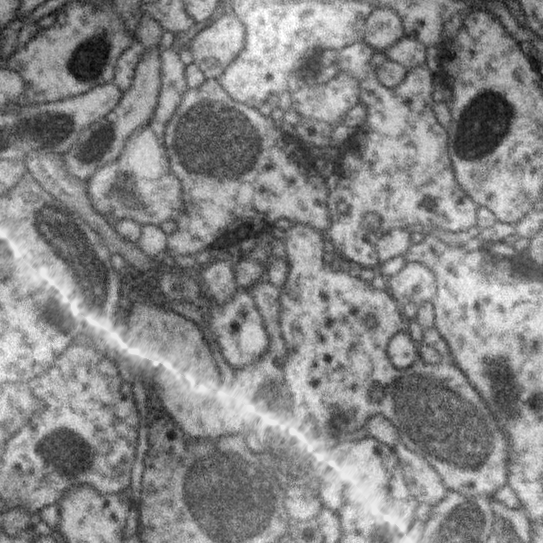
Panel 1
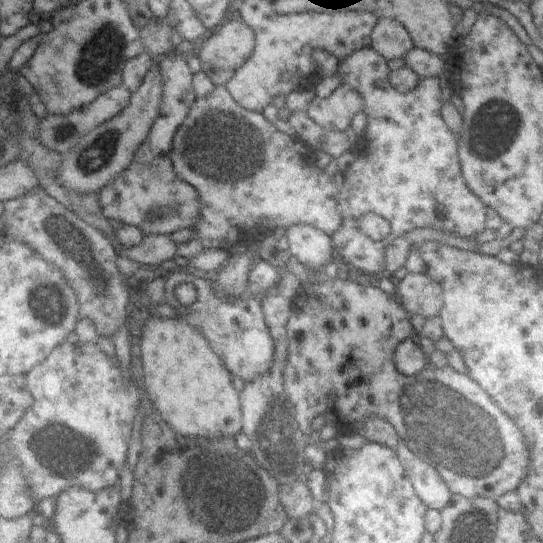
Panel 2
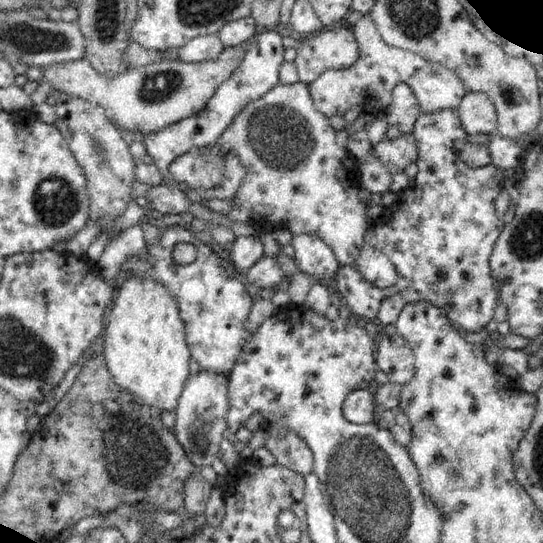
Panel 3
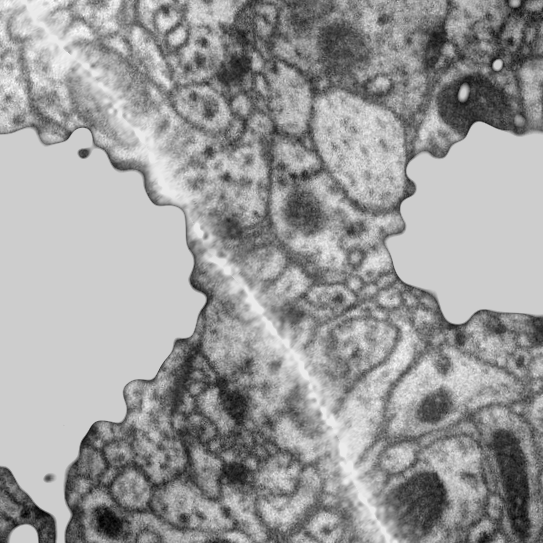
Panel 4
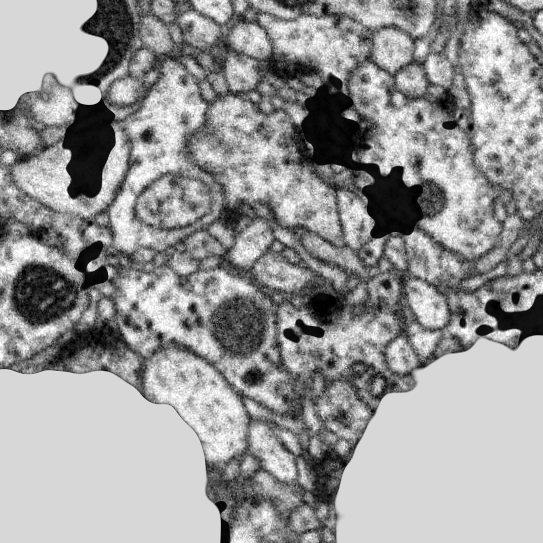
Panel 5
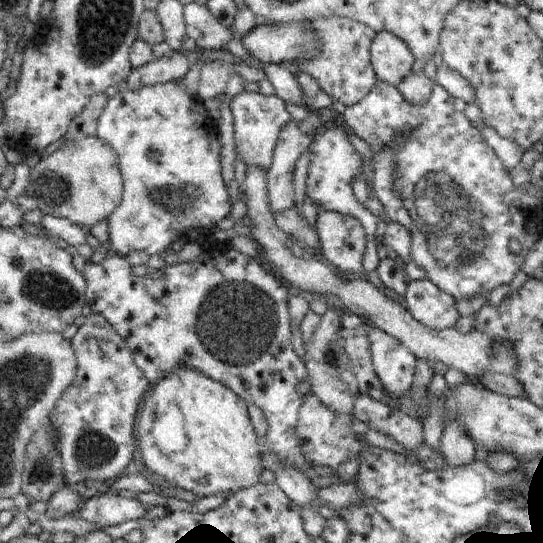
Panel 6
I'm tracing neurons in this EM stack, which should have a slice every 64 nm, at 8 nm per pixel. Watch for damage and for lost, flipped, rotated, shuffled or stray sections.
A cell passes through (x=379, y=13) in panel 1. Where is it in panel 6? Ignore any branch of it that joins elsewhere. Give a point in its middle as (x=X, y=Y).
(x=393, y=60)

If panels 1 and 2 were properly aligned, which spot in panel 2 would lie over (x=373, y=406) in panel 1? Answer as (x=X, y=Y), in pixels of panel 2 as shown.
(x=382, y=412)

